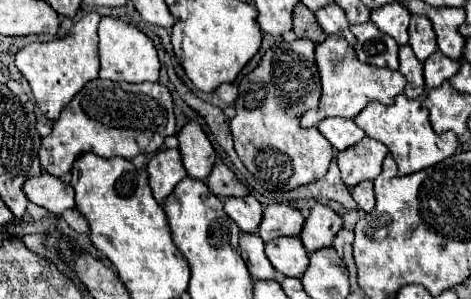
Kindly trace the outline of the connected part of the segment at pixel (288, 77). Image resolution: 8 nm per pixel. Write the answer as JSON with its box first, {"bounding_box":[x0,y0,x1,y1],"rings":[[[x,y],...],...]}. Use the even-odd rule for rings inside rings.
{"bounding_box":[230,40,334,192],"rings":[[[292,40],[270,48],[258,68],[240,82],[236,116],[230,122],[234,150],[264,190],[288,192],[312,184],[328,172],[334,158],[332,144],[316,128],[300,126],[304,112],[318,108],[318,100],[320,78],[310,40]]]}

